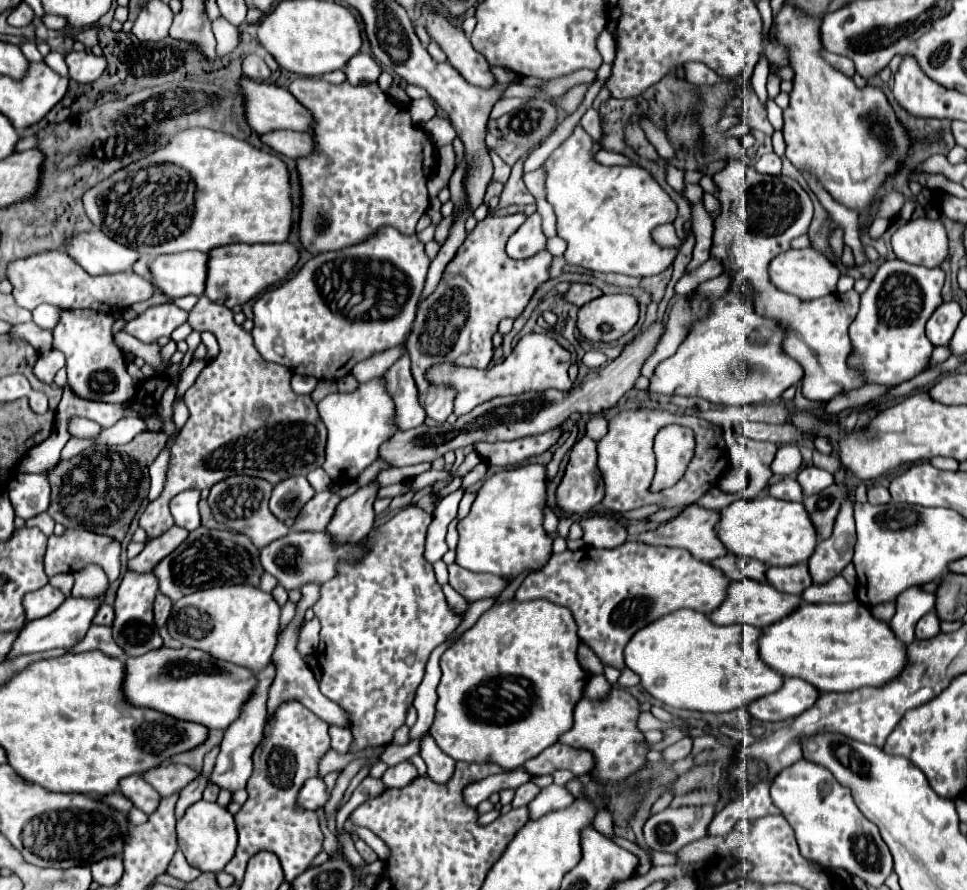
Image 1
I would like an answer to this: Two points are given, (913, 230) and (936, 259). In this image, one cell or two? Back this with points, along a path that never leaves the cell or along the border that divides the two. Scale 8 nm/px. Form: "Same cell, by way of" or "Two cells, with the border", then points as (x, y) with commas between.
Same cell, by way of (936, 256)

